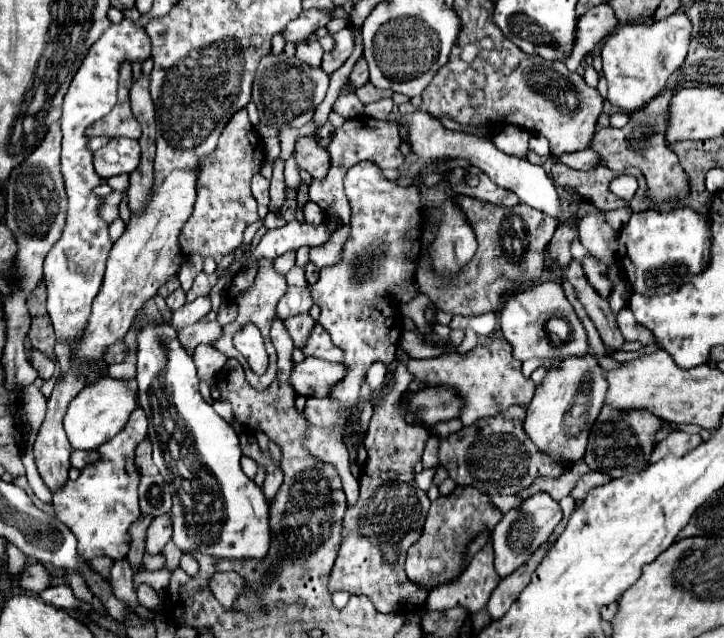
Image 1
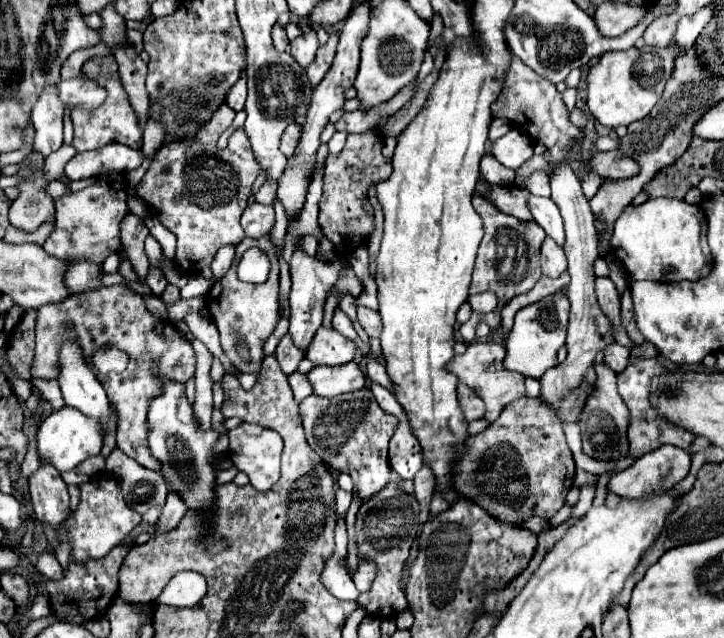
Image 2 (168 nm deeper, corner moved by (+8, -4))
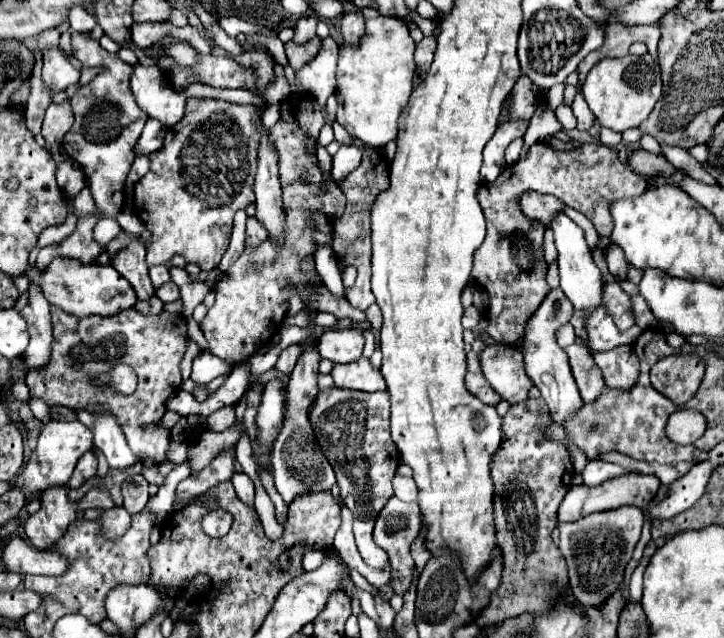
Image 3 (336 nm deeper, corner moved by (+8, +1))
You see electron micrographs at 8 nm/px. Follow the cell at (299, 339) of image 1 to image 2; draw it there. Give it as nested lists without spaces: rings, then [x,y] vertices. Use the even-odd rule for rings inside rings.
[[[284,335],[284,337],[280,339],[280,343],[278,343],[276,359],[278,359],[278,363],[280,363],[282,373],[292,375],[292,373],[298,369],[298,363],[304,359],[304,353],[294,345],[294,341],[292,341],[290,335]]]

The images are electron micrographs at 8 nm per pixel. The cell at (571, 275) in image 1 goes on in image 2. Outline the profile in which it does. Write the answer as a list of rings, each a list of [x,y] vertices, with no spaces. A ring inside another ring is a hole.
[[[610,345],[612,349],[606,349],[606,351],[610,351],[612,355],[604,355],[604,363],[610,367],[610,369],[614,369],[614,373],[622,373],[624,369],[626,369],[626,365],[628,365],[628,359],[630,359],[630,349],[626,349],[626,347],[622,347],[622,345]]]

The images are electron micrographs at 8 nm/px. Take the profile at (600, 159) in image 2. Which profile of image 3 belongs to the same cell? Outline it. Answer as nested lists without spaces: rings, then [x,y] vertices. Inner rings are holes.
[[[646,150],[630,152],[628,154],[628,164],[634,172],[638,172],[640,176],[648,176],[648,178],[654,178],[654,176],[668,178],[674,172],[674,166],[666,158],[656,156],[652,152],[646,152]]]

